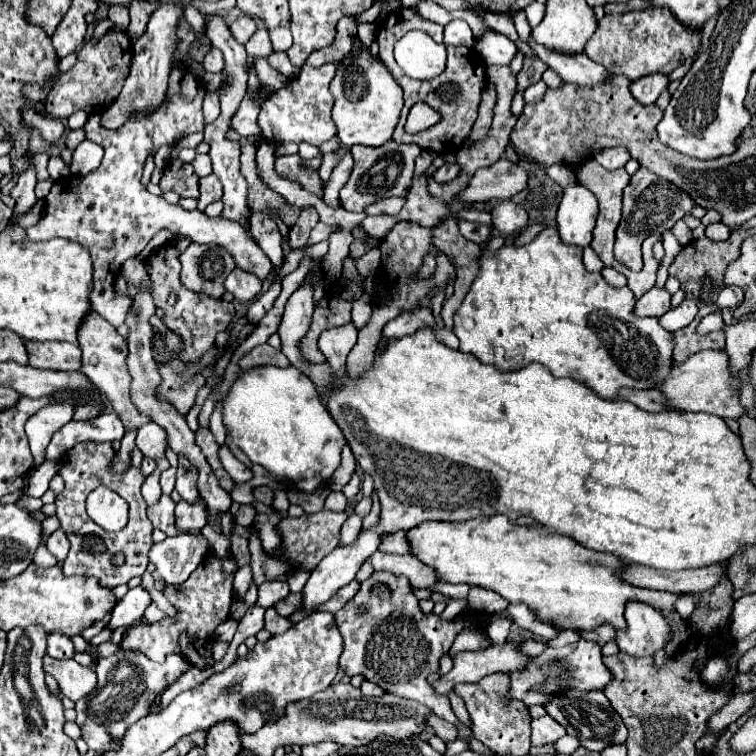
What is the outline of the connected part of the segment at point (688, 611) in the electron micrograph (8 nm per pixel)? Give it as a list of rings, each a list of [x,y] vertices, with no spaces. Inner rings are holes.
[[[685,595],[685,597],[681,597],[679,601],[677,601],[679,605],[677,605],[677,611],[679,611],[679,615],[681,619],[684,621],[689,621],[691,615],[693,615],[693,611],[695,611],[695,599],[693,599],[693,595]]]

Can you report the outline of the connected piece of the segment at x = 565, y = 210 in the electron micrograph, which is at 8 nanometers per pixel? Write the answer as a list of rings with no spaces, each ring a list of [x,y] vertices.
[[[585,187],[565,189],[559,211],[557,229],[567,245],[587,247],[593,239],[597,219],[597,199]]]

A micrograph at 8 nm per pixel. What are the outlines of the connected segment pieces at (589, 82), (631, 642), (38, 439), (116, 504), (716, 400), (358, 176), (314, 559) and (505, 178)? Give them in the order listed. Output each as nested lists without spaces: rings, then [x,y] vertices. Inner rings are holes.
[[[529,39],[529,45],[535,49],[537,57],[547,63],[565,83],[575,83],[579,87],[597,87],[599,83],[605,83],[613,75],[601,65],[595,63],[585,53],[581,55],[563,55],[551,49],[545,49],[543,45],[537,45],[533,39]]]
[[[631,601],[625,607],[627,631],[617,631],[617,645],[627,655],[655,657],[671,641],[671,621],[647,603]]]
[[[67,399],[65,401],[57,401],[51,403],[43,409],[39,409],[35,415],[31,415],[25,423],[25,431],[29,437],[29,445],[31,445],[31,453],[35,459],[35,465],[39,465],[43,461],[45,455],[45,447],[49,445],[53,433],[65,425],[69,419],[73,419],[73,403]]]
[[[97,487],[87,497],[89,517],[107,531],[119,531],[127,525],[127,503],[109,487]]]
[[[711,349],[711,351],[699,351],[691,355],[685,363],[673,367],[671,375],[663,381],[661,391],[667,397],[669,407],[675,411],[703,411],[713,413],[717,417],[733,417],[737,419],[743,413],[743,407],[739,403],[739,389],[735,389],[731,383],[735,381],[735,373],[729,365],[729,355],[725,349]]]
[[[389,139],[387,143],[383,143],[383,147],[363,147],[363,145],[355,145],[351,147],[351,155],[355,159],[355,167],[351,171],[349,181],[345,183],[345,187],[341,189],[341,205],[347,211],[363,211],[365,207],[393,197],[393,195],[407,195],[409,187],[411,187],[411,175],[413,175],[413,167],[415,167],[415,159],[421,153],[419,145],[415,143],[395,143],[393,139]]]
[[[319,511],[313,515],[301,515],[297,519],[285,517],[279,521],[277,531],[281,537],[281,545],[277,549],[277,555],[281,555],[285,561],[291,561],[293,567],[311,571],[317,567],[317,563],[323,559],[323,555],[329,555],[339,545],[339,529],[345,523],[345,513],[331,513],[331,511]]]
[[[499,159],[491,167],[479,169],[471,179],[469,187],[459,195],[461,201],[503,201],[511,199],[527,187],[527,173],[509,159]]]

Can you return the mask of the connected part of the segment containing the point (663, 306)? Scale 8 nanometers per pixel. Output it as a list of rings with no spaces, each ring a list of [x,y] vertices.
[[[653,287],[635,305],[635,313],[641,317],[645,317],[645,315],[647,317],[661,317],[669,309],[671,309],[671,293],[665,287]]]

